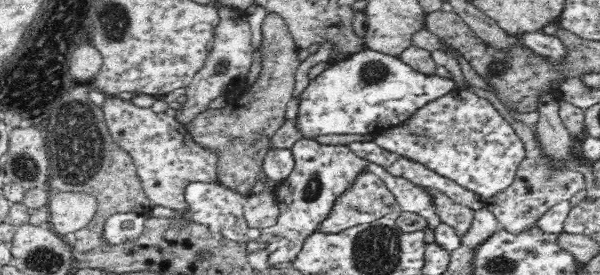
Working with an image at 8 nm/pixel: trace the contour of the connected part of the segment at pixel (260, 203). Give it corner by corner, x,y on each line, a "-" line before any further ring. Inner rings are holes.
264,190
261,195
249,196
244,207
249,226
258,230
272,227
280,217
279,203
267,190

